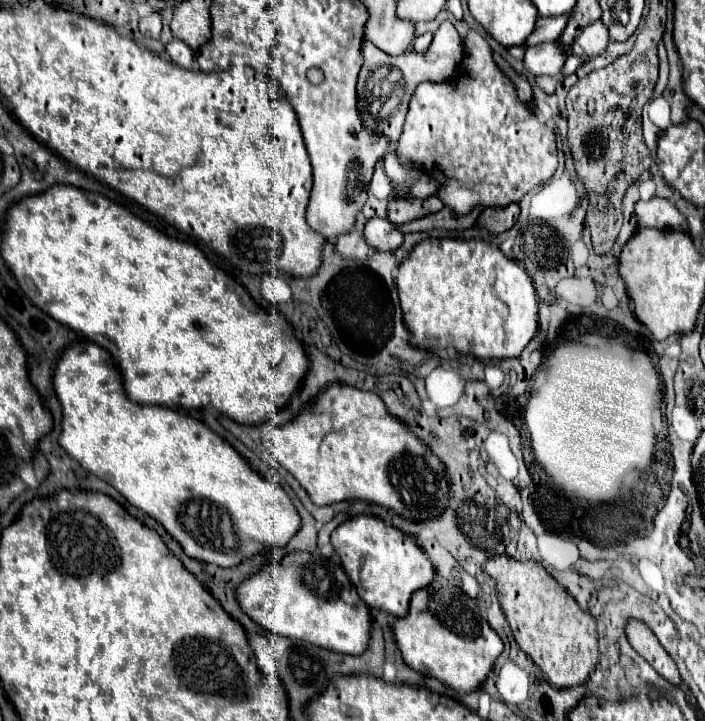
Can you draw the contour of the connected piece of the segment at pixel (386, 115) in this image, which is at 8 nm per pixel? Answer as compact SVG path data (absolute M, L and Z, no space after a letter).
M443 22L439 30L435 32L435 38L427 52L405 52L401 56L391 56L379 50L373 42L365 40L363 42L363 56L365 64L359 72L359 82L357 82L357 96L359 96L359 110L361 110L361 120L365 122L367 130L381 132L389 136L389 142L395 142L403 130L403 120L407 114L409 98L419 82L447 82L455 68L457 62L461 62L461 50L463 42L459 32L451 22Z

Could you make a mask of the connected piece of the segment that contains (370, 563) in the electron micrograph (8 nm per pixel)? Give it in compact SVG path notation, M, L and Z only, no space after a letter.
M355 516L345 520L333 530L331 544L341 556L341 564L361 600L371 608L379 608L397 618L409 612L413 592L429 586L435 578L435 568L415 538L375 516Z

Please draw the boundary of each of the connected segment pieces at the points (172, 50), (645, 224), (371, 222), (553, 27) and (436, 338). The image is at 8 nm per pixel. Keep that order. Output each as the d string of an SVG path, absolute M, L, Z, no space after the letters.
M173 38L171 42L165 44L165 51L167 58L173 60L175 64L179 64L179 66L183 66L183 68L191 68L195 54L193 54L193 50L191 50L183 40Z
M649 198L647 202L639 200L635 206L637 222L641 228L657 230L679 230L685 222L685 216L671 204L667 198Z
M369 218L365 224L365 238L369 246L389 252L403 244L403 234L385 218Z
M567 14L563 16L541 16L537 18L537 24L535 24L535 30L533 34L529 36L529 40L525 42L525 46L533 46L537 42L549 42L549 40L557 40L567 24Z
M435 238L419 242L399 266L397 290L405 324L417 346L439 344L441 348L455 348L475 358L517 358L539 326L539 300L529 272L523 264L507 258L497 246L481 238Z

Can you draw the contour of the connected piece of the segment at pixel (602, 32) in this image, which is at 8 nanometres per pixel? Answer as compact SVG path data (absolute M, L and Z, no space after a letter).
M597 20L597 22L591 22L587 24L581 34L573 40L573 54L579 54L579 56L587 56L587 58L595 58L597 54L601 54L609 44L609 32L607 32L607 26Z

